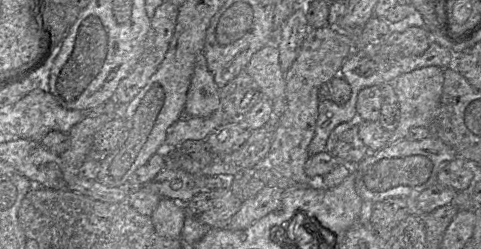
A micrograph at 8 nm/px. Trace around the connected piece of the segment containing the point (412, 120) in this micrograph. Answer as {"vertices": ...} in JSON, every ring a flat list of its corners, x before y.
{"vertices":[[428,66,400,75,393,83,400,107,400,120,397,128,391,133,388,145,406,140,413,127,428,127,433,122,439,107,444,75,437,66]]}

